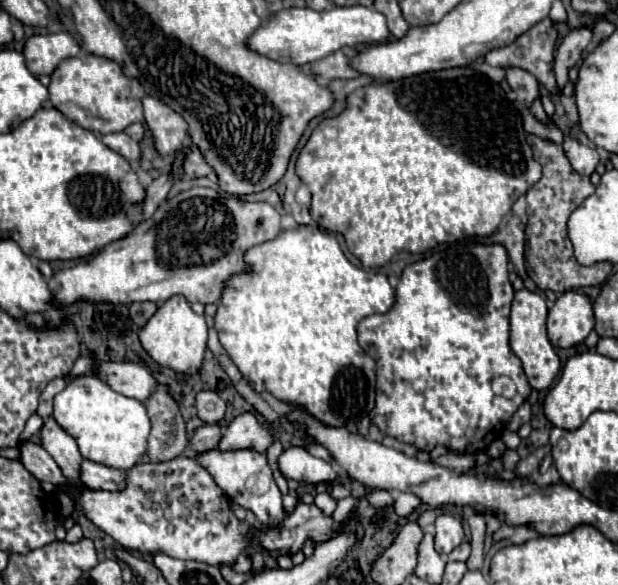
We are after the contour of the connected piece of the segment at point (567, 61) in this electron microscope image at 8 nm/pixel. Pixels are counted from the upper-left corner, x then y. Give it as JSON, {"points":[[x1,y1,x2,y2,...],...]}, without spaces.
{"points":[[586,26,574,28,562,38,558,46,558,56,554,60,554,74,558,88,564,88,564,84,568,82,568,68,572,68,580,60,580,54,588,46,590,38,592,38,592,30]]}

